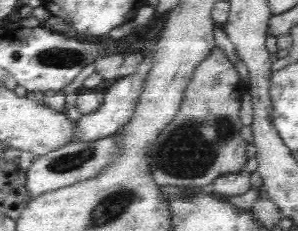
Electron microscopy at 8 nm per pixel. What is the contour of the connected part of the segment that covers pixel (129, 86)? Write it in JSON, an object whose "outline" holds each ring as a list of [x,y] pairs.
{"outline":[[[155,44],[150,46],[150,51],[147,55],[143,56],[142,63],[138,67],[136,73],[127,75],[126,77],[117,78],[110,84],[105,85],[105,94],[102,105],[88,115],[83,115],[75,123],[75,141],[98,141],[98,139],[104,139],[104,137],[110,137],[120,131],[123,125],[126,125],[132,117],[135,105],[139,100],[140,94],[143,90],[145,79],[147,78],[149,69],[152,67],[153,51],[155,50]]]}

